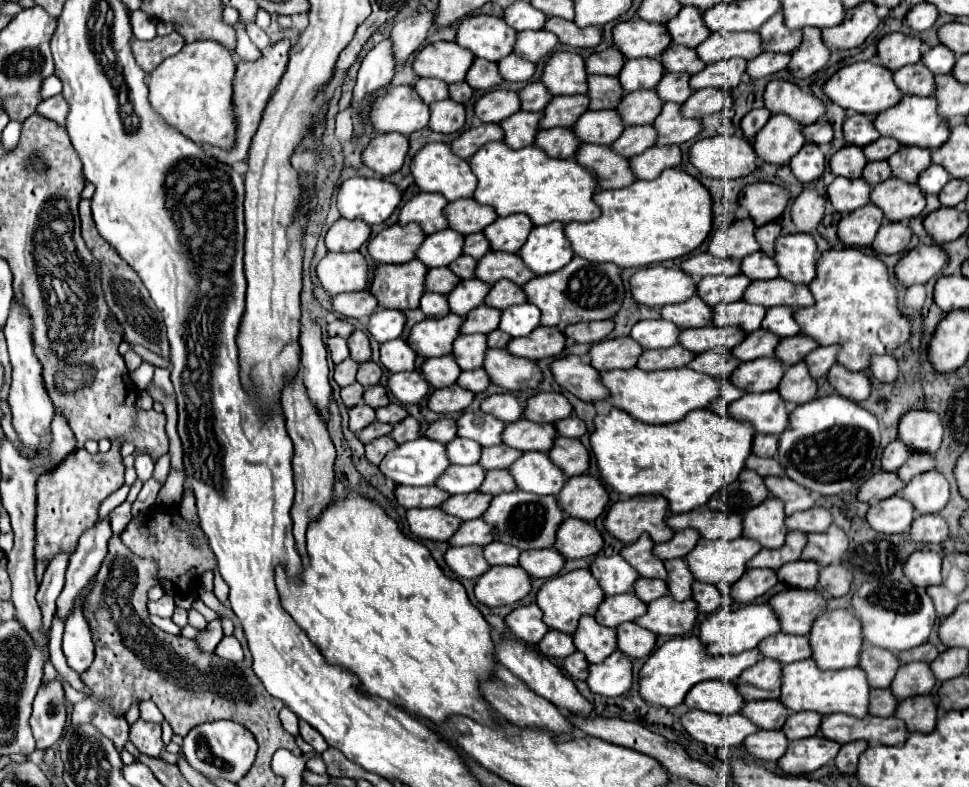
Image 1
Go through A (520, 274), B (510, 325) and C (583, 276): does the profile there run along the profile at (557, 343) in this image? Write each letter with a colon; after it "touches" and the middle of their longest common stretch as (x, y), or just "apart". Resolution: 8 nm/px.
A: apart
B: touches (526, 335)
C: touches (551, 326)

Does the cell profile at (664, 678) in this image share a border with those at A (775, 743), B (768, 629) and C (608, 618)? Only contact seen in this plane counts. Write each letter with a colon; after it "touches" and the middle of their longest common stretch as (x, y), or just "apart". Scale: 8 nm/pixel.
A: apart
B: touches (723, 654)
C: apart

